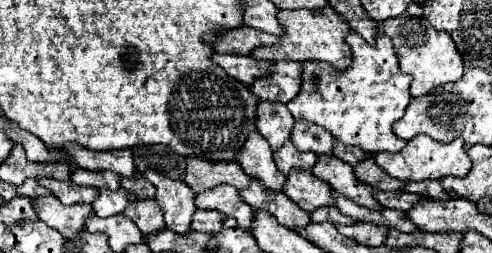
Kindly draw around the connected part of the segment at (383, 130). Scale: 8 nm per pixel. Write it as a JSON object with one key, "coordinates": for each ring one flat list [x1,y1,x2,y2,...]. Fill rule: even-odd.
{"coordinates":[[384,32,378,34,374,46,366,44,360,34,346,36,346,42,352,48,352,64,344,72,338,72,328,64,306,62,302,76,304,84,300,94,288,102,288,110,296,122,322,126,346,146,358,146,372,154,398,152,406,146,406,140,392,132,392,124,404,116,410,104,412,78,400,72,392,40],[314,76,318,80,316,88,312,86]]}

